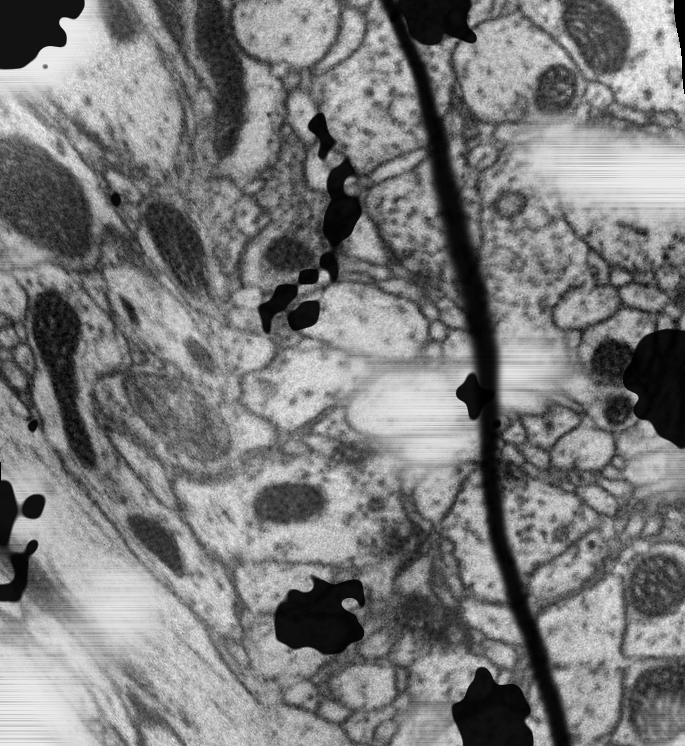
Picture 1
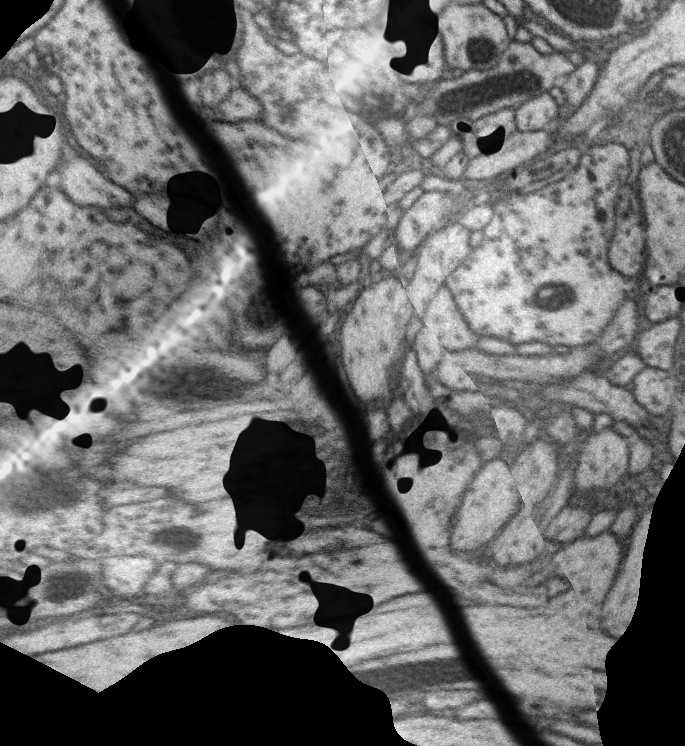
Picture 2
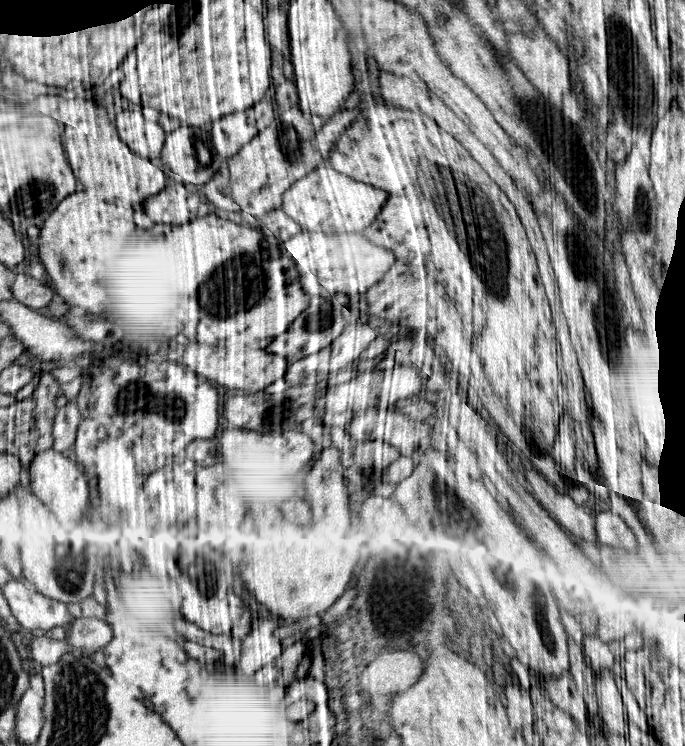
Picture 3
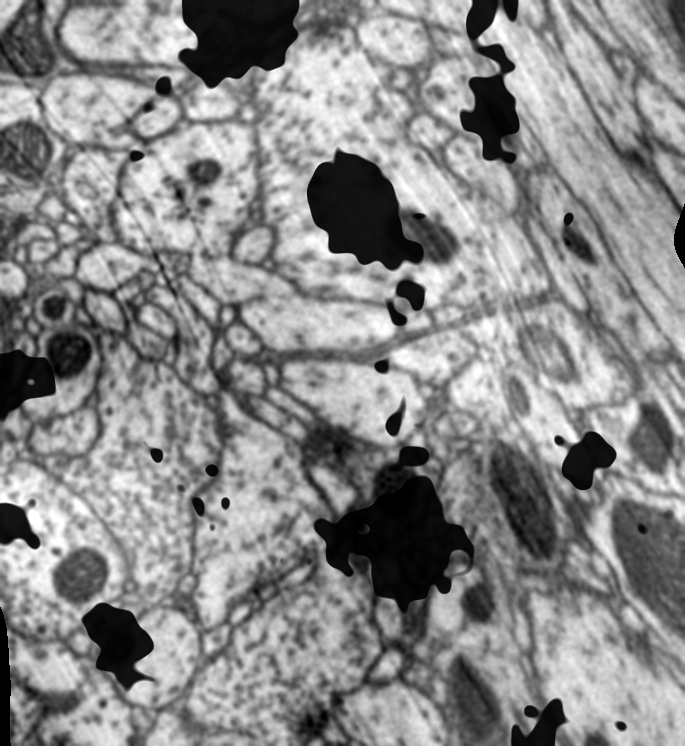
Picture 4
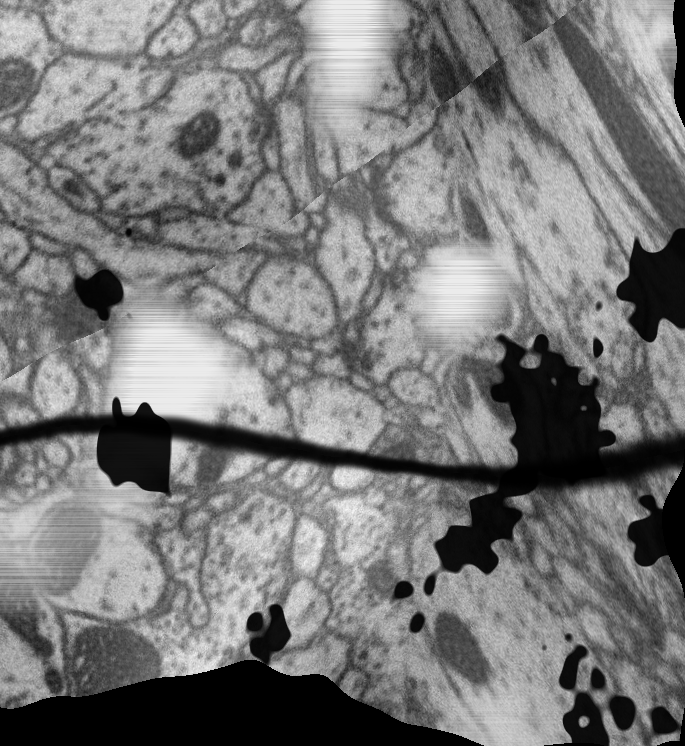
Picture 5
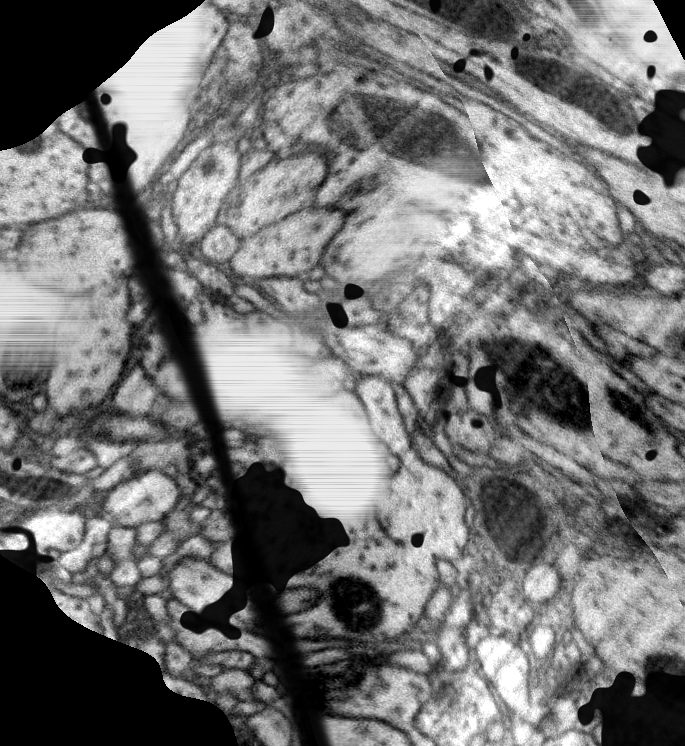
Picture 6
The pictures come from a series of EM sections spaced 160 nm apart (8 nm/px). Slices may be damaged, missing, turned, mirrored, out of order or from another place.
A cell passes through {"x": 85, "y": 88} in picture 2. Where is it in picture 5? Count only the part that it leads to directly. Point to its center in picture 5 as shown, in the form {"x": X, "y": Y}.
{"x": 163, "y": 665}

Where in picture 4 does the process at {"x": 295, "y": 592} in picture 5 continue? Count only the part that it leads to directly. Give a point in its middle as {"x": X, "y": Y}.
{"x": 387, "y": 615}

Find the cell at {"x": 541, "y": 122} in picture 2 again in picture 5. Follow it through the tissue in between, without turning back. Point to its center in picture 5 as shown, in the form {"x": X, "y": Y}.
{"x": 5, "y": 246}

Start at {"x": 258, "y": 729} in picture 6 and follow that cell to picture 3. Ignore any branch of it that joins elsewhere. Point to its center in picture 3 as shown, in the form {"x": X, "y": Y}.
{"x": 28, "y": 722}

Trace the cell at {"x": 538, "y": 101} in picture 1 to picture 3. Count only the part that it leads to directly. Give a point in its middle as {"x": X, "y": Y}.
{"x": 94, "y": 735}

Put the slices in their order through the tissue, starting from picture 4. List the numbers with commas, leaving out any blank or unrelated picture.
4, 1, 2, 5, 6, 3

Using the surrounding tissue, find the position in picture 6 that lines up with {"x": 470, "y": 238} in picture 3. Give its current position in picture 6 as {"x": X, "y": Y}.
{"x": 437, "y": 164}

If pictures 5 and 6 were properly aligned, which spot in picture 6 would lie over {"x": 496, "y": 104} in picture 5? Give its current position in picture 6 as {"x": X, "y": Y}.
{"x": 440, "y": 146}

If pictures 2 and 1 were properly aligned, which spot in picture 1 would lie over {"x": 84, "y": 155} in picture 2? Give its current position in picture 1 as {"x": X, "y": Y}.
{"x": 325, "y": 56}

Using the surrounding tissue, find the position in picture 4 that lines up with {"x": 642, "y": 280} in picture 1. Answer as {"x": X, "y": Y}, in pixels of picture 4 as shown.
{"x": 31, "y": 458}

